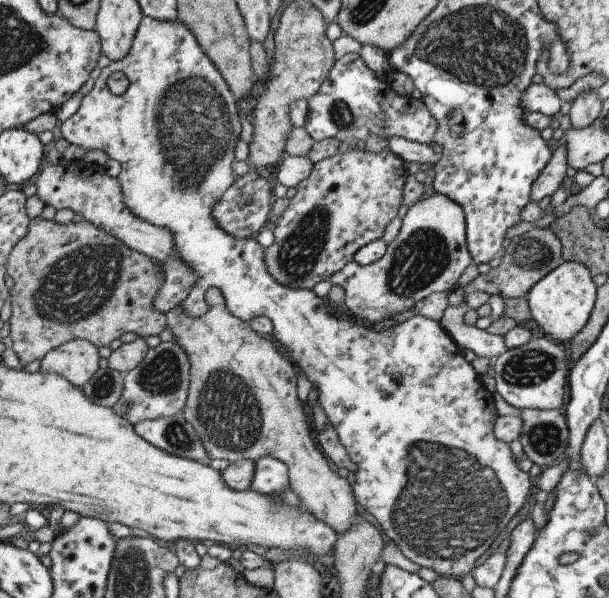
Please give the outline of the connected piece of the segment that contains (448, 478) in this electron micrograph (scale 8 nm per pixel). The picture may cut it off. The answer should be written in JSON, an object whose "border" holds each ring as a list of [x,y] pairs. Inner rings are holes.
{"border":[[[142,16],[139,20],[129,53],[119,59],[119,61],[110,61],[107,66],[100,69],[99,76],[94,80],[91,90],[81,99],[77,111],[64,119],[61,124],[57,125],[56,136],[63,137],[67,143],[77,145],[85,151],[91,149],[101,149],[105,151],[105,155],[109,159],[115,159],[120,165],[120,173],[116,177],[121,187],[121,197],[125,207],[135,215],[135,217],[151,223],[151,225],[159,225],[165,227],[171,233],[173,239],[173,247],[179,255],[179,261],[183,261],[185,265],[191,263],[191,271],[197,277],[195,285],[191,285],[187,297],[180,301],[181,309],[187,317],[201,317],[203,313],[209,309],[207,301],[205,301],[205,291],[209,287],[215,287],[225,303],[227,313],[231,313],[233,317],[241,319],[249,323],[250,320],[257,315],[265,316],[271,320],[272,335],[277,344],[280,344],[289,354],[290,361],[297,371],[305,375],[305,379],[309,381],[311,387],[317,391],[317,403],[325,413],[328,423],[333,426],[339,443],[347,452],[349,461],[355,465],[354,484],[352,491],[358,505],[363,508],[365,515],[371,515],[379,527],[383,530],[388,541],[393,541],[400,549],[403,557],[409,559],[419,567],[427,567],[439,573],[440,576],[447,578],[461,579],[473,569],[475,561],[479,559],[489,546],[494,543],[495,536],[499,535],[509,519],[521,509],[521,505],[525,503],[525,497],[529,495],[529,489],[533,484],[527,473],[519,470],[515,464],[511,449],[508,443],[499,441],[493,435],[493,424],[498,418],[492,394],[485,389],[481,383],[480,375],[478,375],[471,364],[463,358],[461,349],[447,335],[443,326],[437,321],[425,319],[417,314],[403,321],[396,326],[375,332],[373,329],[357,325],[355,322],[341,320],[329,315],[326,311],[323,301],[317,297],[311,289],[287,289],[283,285],[279,285],[277,281],[271,279],[271,275],[265,269],[265,261],[263,261],[263,248],[257,243],[255,237],[247,239],[235,239],[231,235],[227,235],[225,231],[221,231],[217,227],[217,223],[211,219],[211,209],[215,205],[215,201],[223,195],[223,191],[233,183],[235,175],[233,175],[233,149],[235,143],[239,140],[239,132],[241,131],[241,123],[235,107],[235,98],[231,93],[225,80],[221,77],[217,68],[209,61],[205,53],[201,51],[201,47],[197,45],[191,29],[187,29],[183,25],[183,21],[175,19],[175,21],[157,21],[151,17]],[[114,72],[121,72],[128,81],[128,86],[124,93],[114,95],[109,92],[106,85],[106,79]]]}

